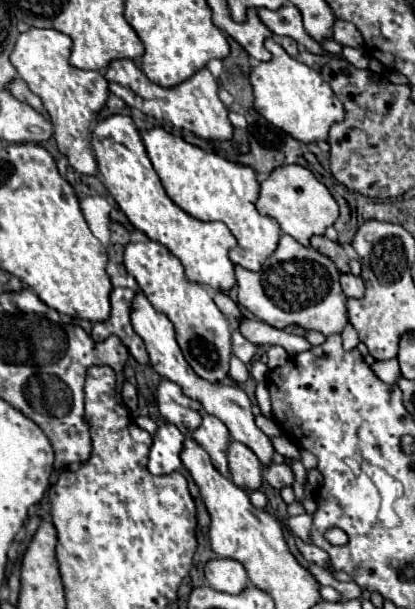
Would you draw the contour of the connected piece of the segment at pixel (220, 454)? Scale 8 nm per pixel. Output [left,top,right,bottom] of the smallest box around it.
[193,413,231,477]

